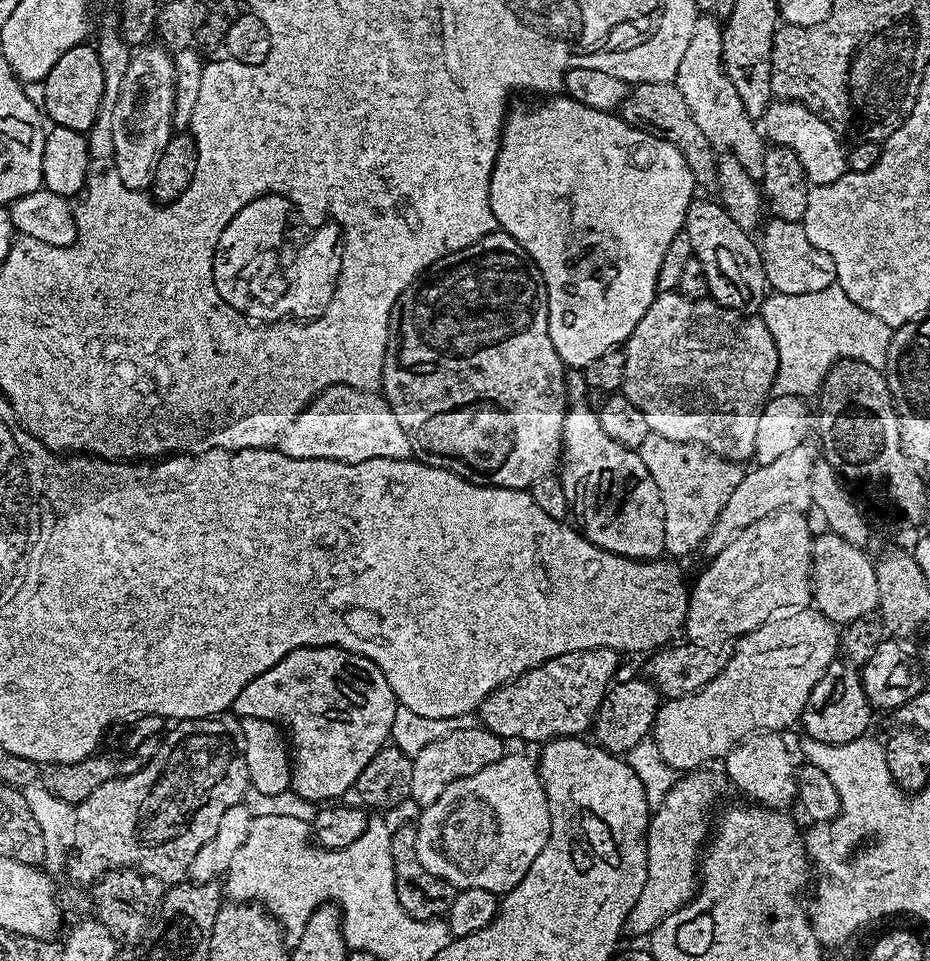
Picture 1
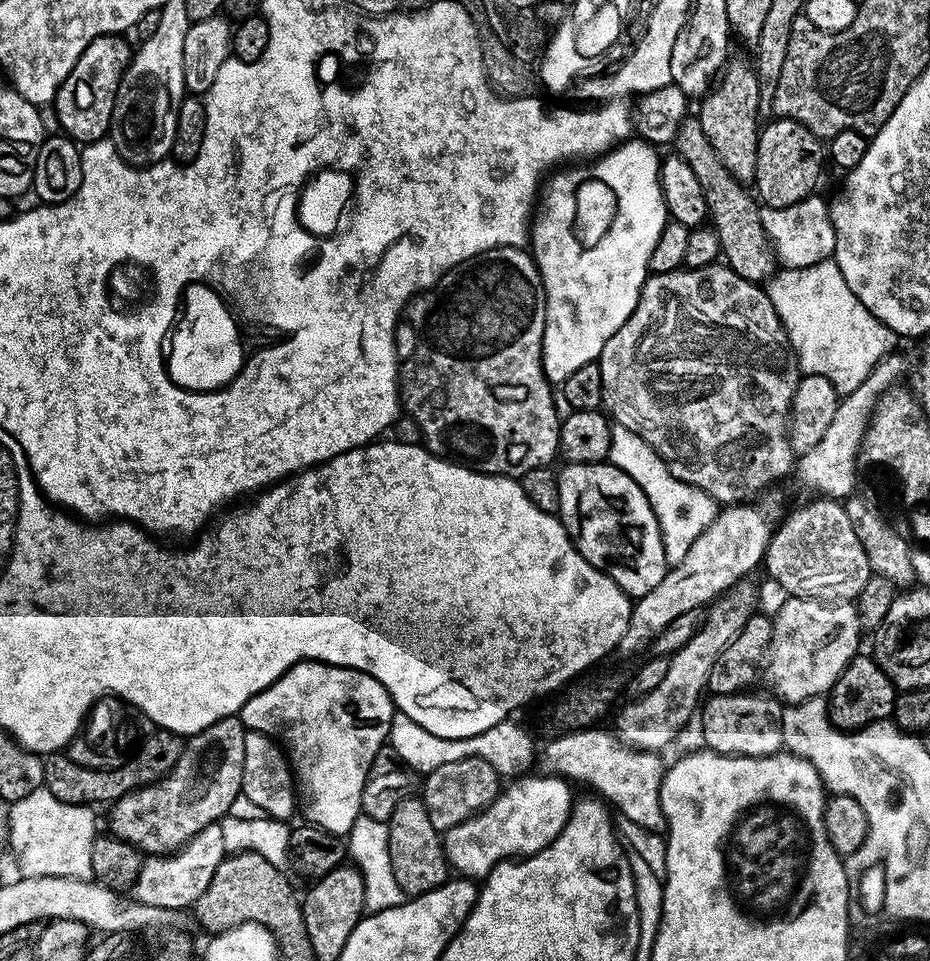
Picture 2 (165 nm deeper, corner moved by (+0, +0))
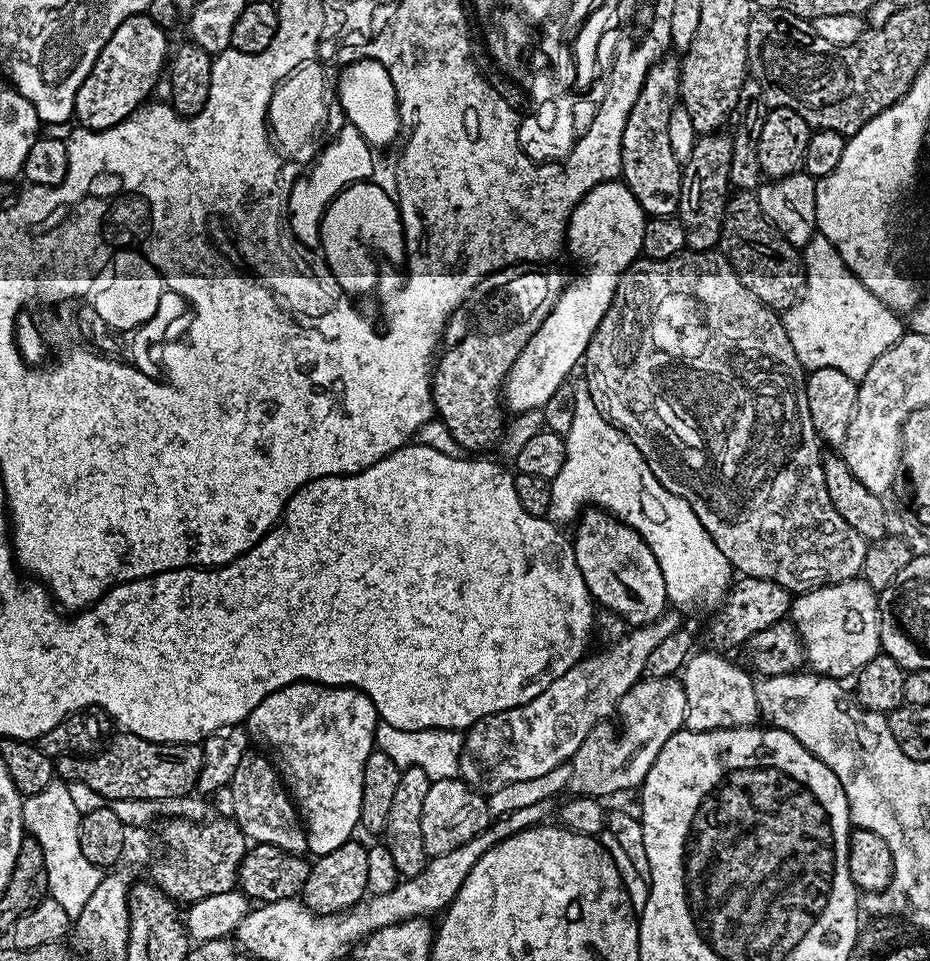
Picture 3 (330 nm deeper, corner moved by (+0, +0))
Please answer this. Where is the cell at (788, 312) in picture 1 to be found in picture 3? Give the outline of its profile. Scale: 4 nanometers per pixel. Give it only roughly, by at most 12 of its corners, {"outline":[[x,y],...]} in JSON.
{"outline":[[825,236],[783,313],[800,367],[859,381],[905,335]]}

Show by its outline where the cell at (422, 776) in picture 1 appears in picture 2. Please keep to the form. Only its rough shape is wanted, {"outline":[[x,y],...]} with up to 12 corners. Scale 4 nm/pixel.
{"outline":[[480,757],[425,775],[422,799],[441,834],[466,822],[502,791]]}

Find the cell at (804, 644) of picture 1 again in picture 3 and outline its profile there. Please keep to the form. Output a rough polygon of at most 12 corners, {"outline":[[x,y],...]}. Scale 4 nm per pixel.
{"outline":[[863,578],[793,599],[815,675],[843,681],[881,655],[878,594]]}

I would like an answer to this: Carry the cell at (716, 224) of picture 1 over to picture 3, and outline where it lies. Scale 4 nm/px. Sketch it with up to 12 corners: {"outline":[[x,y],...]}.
{"outline":[[680,60],[641,80],[622,130],[620,176],[649,217],[680,210],[670,142]]}

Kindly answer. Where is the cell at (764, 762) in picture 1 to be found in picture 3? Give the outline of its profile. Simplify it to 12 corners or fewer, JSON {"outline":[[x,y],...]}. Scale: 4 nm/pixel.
{"outline":[[719,651],[682,669],[684,728],[753,727],[753,673]]}

